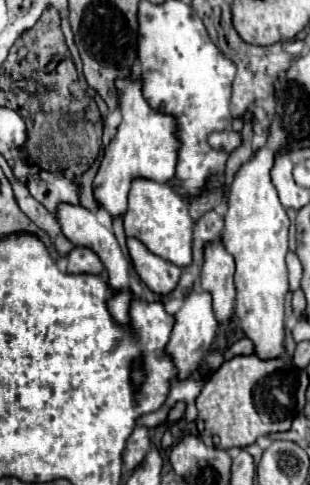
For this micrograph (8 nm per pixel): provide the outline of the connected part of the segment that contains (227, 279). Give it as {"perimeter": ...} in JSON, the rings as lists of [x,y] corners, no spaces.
{"perimeter":[[[209,241],[205,245],[205,263],[201,269],[201,287],[213,295],[213,311],[219,321],[227,321],[235,307],[233,285],[235,261],[227,253],[221,241]]]}

